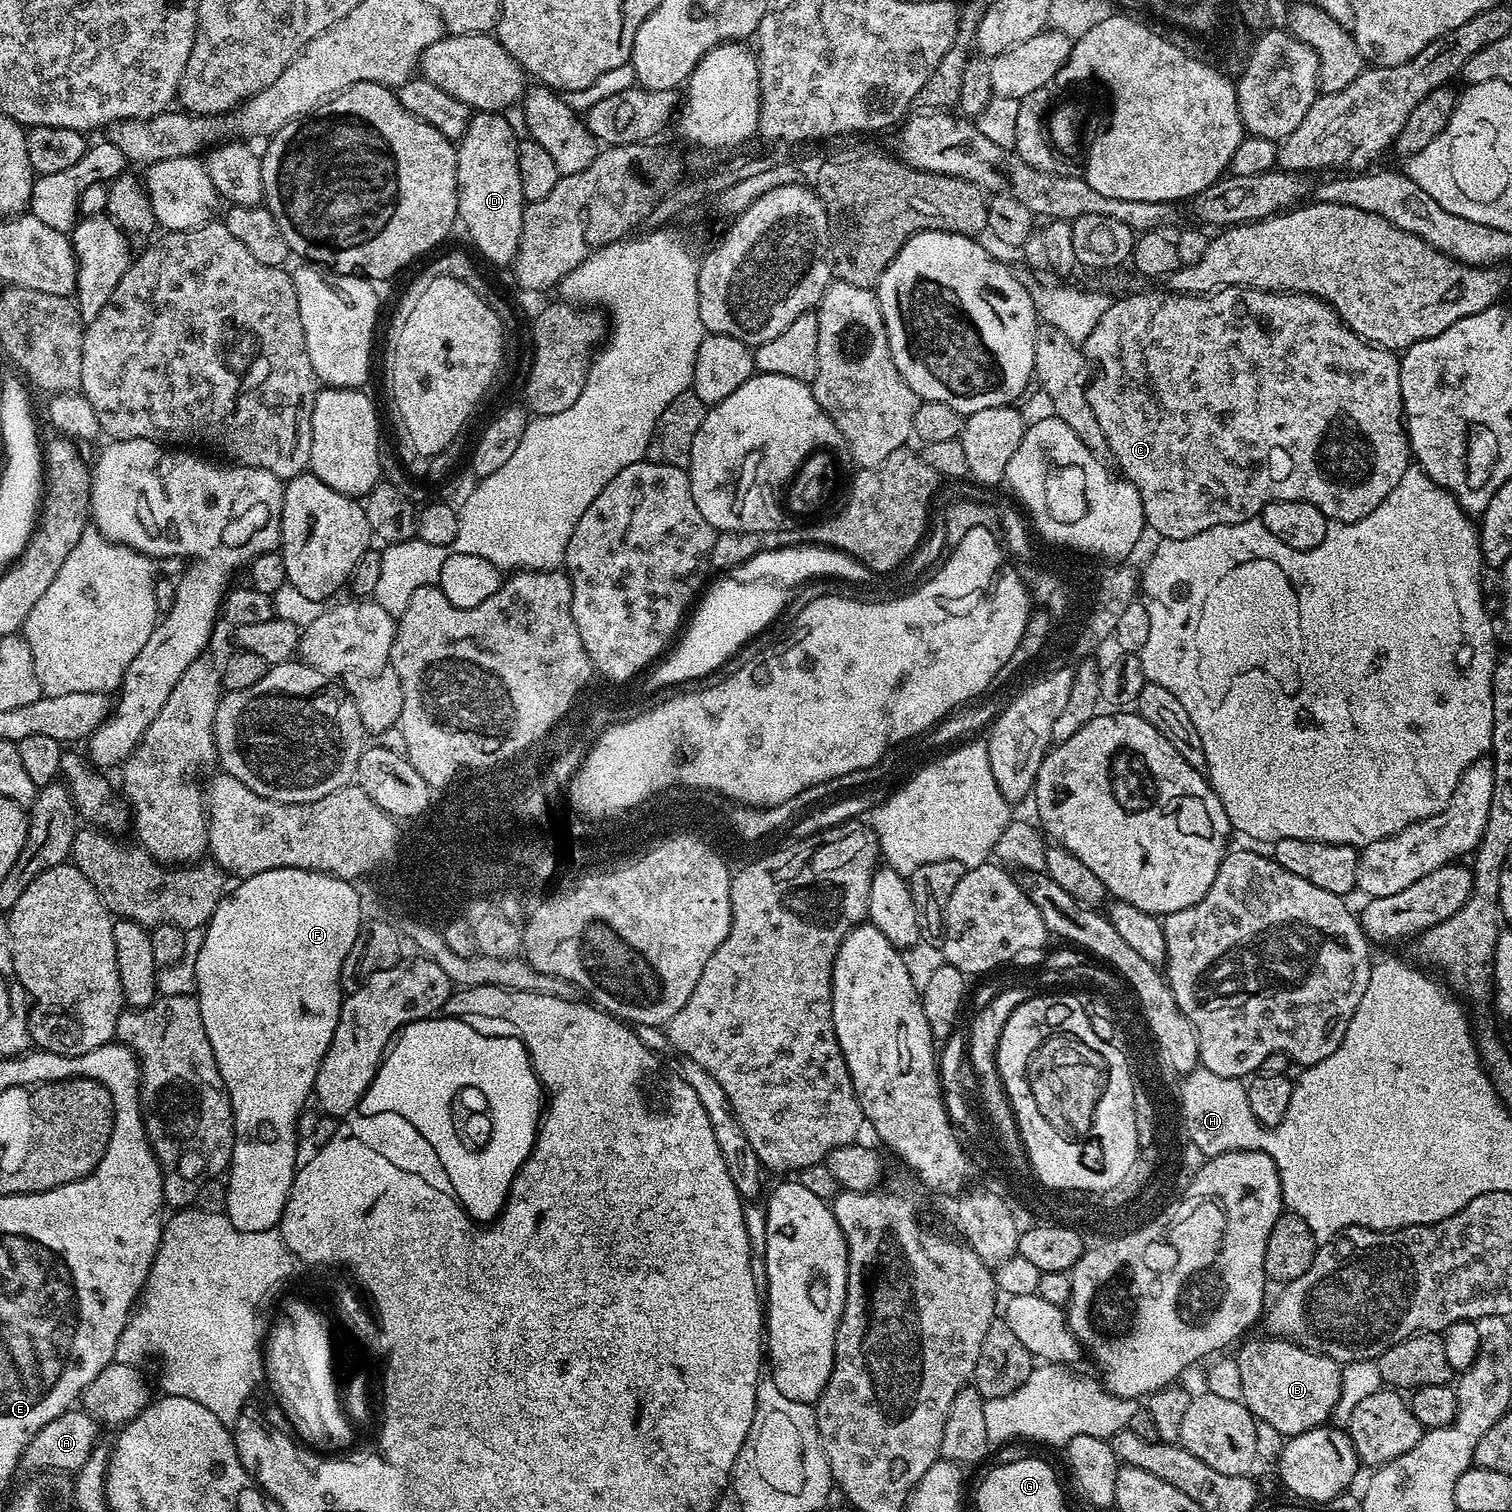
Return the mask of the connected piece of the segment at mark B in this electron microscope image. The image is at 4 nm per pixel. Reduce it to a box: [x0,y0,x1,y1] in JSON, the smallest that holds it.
[1234,1339,1341,1438]

